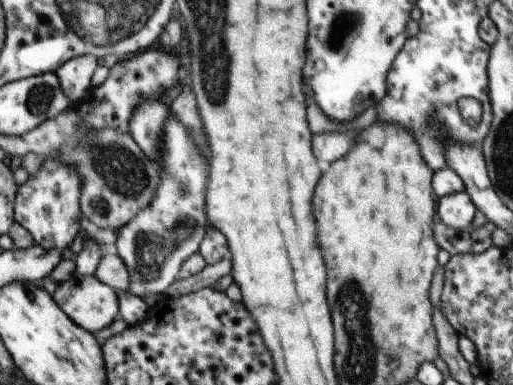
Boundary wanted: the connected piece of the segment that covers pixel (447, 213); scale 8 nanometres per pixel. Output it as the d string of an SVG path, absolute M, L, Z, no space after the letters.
M464 190L442 196L436 212L437 218L441 218L441 221L447 226L460 231L471 226L475 214L477 214L477 207Z

